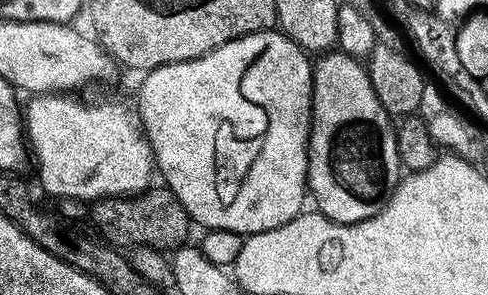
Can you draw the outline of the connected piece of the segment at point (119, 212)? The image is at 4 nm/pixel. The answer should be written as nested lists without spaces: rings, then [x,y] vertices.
[[[151,188],[141,194],[120,198],[100,198],[89,207],[97,233],[115,248],[147,246],[163,252],[173,252],[187,241],[192,227],[190,213],[176,200],[171,190]]]

